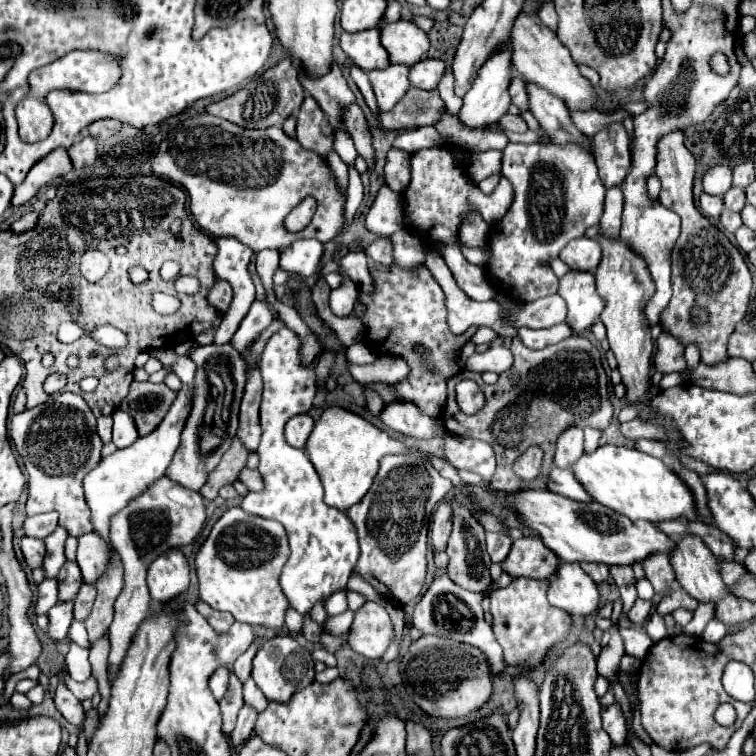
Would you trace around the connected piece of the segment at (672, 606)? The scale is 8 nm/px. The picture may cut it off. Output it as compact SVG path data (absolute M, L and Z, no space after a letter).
M672 589L668 595L662 597L660 605L658 605L658 613L664 617L668 613L674 613L676 609L690 609L694 611L698 605L696 601L692 601L692 597L688 597L688 593L684 593L684 589Z

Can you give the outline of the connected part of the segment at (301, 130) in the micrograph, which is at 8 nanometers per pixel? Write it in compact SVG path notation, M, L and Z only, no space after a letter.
M306 95L304 103L296 115L298 127L296 127L296 139L306 151L314 151L322 159L326 159L328 153L334 151L334 131L328 123L328 117L320 109L320 105L314 101L314 97Z

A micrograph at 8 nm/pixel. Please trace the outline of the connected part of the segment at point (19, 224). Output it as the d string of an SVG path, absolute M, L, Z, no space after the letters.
M36 211L26 213L24 217L20 217L18 221L12 223L12 231L16 231L16 233L20 233L20 231L30 231L30 229L34 229L36 221L38 221L38 213L36 213Z

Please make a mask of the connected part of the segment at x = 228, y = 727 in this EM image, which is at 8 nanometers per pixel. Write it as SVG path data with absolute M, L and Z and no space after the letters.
M236 675L230 677L230 685L228 685L228 691L226 695L220 699L220 709L222 709L222 729L226 735L232 733L232 729L236 727L236 715L240 711L240 707L244 705L244 699L242 699L242 683L236 679Z

